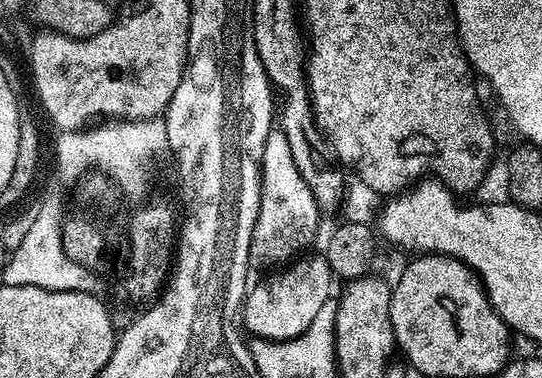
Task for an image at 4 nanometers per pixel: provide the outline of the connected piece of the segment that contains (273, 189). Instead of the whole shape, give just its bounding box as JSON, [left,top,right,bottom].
[250,129,320,268]

